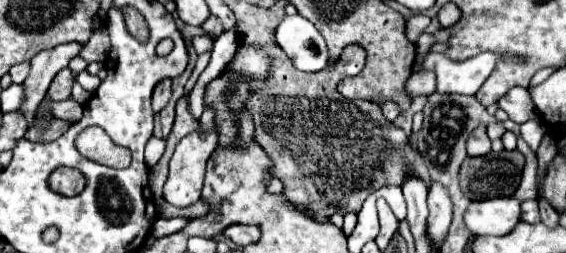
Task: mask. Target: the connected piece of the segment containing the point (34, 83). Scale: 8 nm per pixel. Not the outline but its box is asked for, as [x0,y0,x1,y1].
[21,43,81,125]

